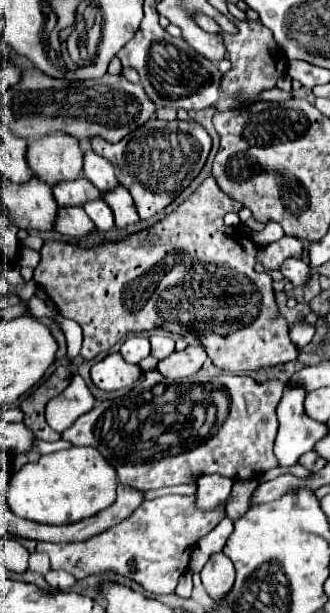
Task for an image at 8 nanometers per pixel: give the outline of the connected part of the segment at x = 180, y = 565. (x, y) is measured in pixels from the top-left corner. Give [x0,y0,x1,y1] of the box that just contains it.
[37,495,223,593]

